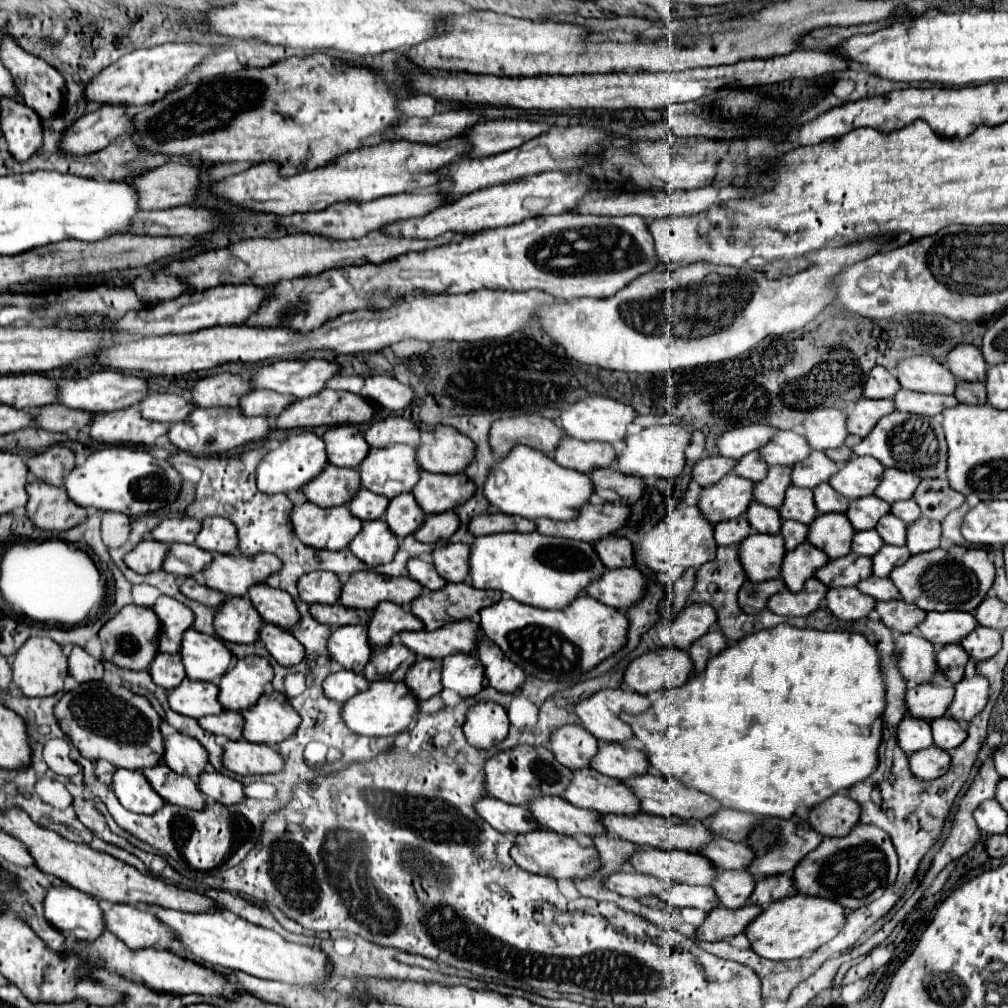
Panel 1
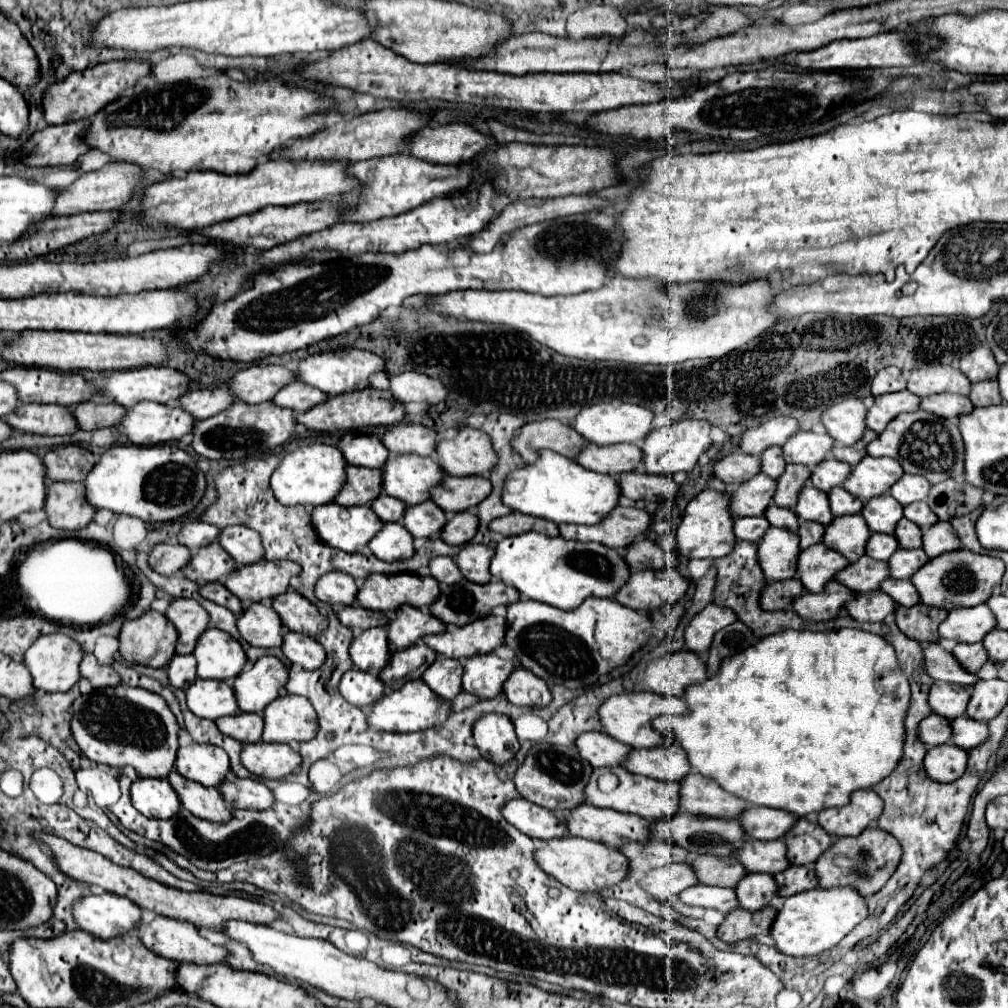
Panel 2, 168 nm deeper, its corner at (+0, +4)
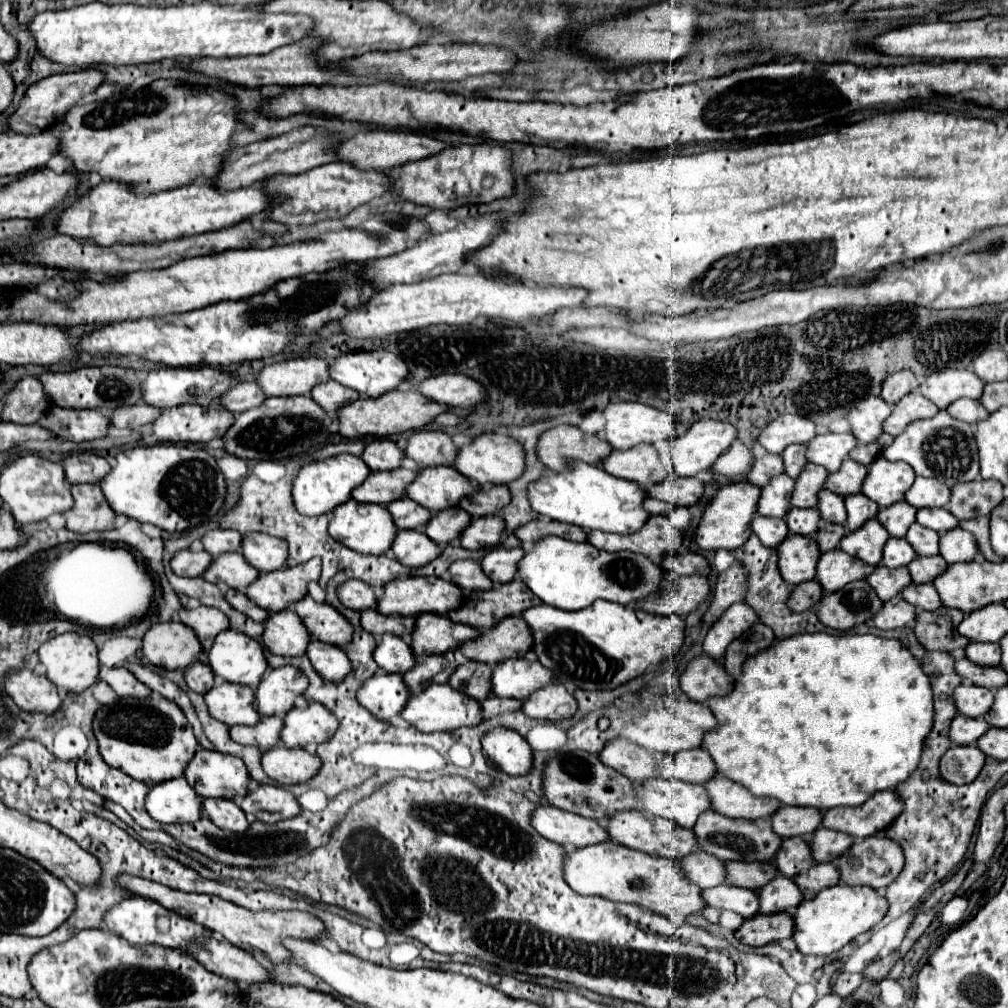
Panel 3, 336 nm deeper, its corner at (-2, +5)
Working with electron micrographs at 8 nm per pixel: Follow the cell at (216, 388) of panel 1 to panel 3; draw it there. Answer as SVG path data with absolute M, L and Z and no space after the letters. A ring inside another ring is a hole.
M293 358L269 364L257 376L265 396L295 396L329 380L329 366L321 358Z

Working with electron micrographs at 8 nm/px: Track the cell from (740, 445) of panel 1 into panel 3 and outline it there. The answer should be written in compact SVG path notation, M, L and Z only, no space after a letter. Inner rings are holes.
M783 414L777 416L773 422L769 422L757 442L771 454L781 454L785 446L789 444L805 444L809 438L815 436L815 424L809 418L801 418L795 414Z

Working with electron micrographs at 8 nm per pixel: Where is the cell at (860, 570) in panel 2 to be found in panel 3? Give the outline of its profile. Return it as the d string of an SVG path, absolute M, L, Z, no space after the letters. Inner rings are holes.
M879 564L875 566L873 574L869 574L865 578L865 582L877 592L877 596L885 602L893 596L897 596L905 586L911 584L911 576L909 576L909 570L907 568L893 568L889 570L887 566Z

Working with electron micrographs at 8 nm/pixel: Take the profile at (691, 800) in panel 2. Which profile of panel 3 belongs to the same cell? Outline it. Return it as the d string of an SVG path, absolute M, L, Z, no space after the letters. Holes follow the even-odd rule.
M717 774L709 782L703 784L711 802L711 810L729 816L729 818L769 818L781 802L767 798L767 814L765 814L765 798L757 798L749 794L745 788L729 782L729 778Z

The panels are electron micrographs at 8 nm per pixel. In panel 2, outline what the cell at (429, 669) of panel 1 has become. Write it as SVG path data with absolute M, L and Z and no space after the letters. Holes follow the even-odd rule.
M437 657L435 663L423 673L423 681L443 699L453 699L463 691L463 661Z

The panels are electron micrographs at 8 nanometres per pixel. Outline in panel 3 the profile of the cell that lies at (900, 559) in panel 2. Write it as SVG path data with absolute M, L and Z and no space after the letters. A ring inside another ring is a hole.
M919 556L915 558L907 568L909 574L913 578L913 582L931 582L937 574L941 574L941 570L945 570L947 562L941 556Z

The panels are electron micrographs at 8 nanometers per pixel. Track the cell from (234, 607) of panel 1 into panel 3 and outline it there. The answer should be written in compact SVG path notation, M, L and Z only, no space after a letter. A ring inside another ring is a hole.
M293 610L271 612L265 620L263 644L281 656L301 656L305 654L305 646L309 644L309 632L293 614Z

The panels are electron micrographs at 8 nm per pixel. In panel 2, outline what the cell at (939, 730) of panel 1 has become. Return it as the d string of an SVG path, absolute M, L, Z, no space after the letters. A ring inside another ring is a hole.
M957 717L955 721L951 721L951 725L953 725L953 737L951 737L951 741L957 747L965 749L965 751L969 751L973 747L979 747L989 737L987 725L981 723L981 721L969 719L969 717Z

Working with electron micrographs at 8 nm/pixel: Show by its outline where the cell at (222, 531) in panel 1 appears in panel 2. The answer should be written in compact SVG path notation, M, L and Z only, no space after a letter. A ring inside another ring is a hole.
M243 525L225 527L219 535L219 543L239 565L251 565L251 563L263 561L265 557L259 533Z

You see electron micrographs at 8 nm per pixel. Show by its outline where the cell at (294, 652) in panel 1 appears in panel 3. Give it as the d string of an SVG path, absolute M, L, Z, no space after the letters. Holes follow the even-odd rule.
M311 640L307 646L307 658L311 660L315 672L325 678L325 680L337 680L345 678L345 674L349 674L351 666L349 666L349 658L345 656L345 652L337 646L319 642L319 640Z

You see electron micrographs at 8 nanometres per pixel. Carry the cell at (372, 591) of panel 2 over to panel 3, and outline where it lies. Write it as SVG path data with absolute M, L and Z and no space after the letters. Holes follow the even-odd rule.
M407 576L407 578L397 578L391 580L383 586L383 594L377 600L377 610L381 614L399 614L399 616L417 616L423 612L433 612L433 614L443 614L453 610L457 602L461 600L461 592L453 582L441 580L437 576Z

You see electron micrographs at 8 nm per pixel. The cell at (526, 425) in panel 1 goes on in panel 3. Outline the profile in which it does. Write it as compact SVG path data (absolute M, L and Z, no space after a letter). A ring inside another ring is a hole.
M567 424L545 430L537 440L537 458L549 470L565 470L567 458L595 464L607 458L609 452L611 446L605 440Z

